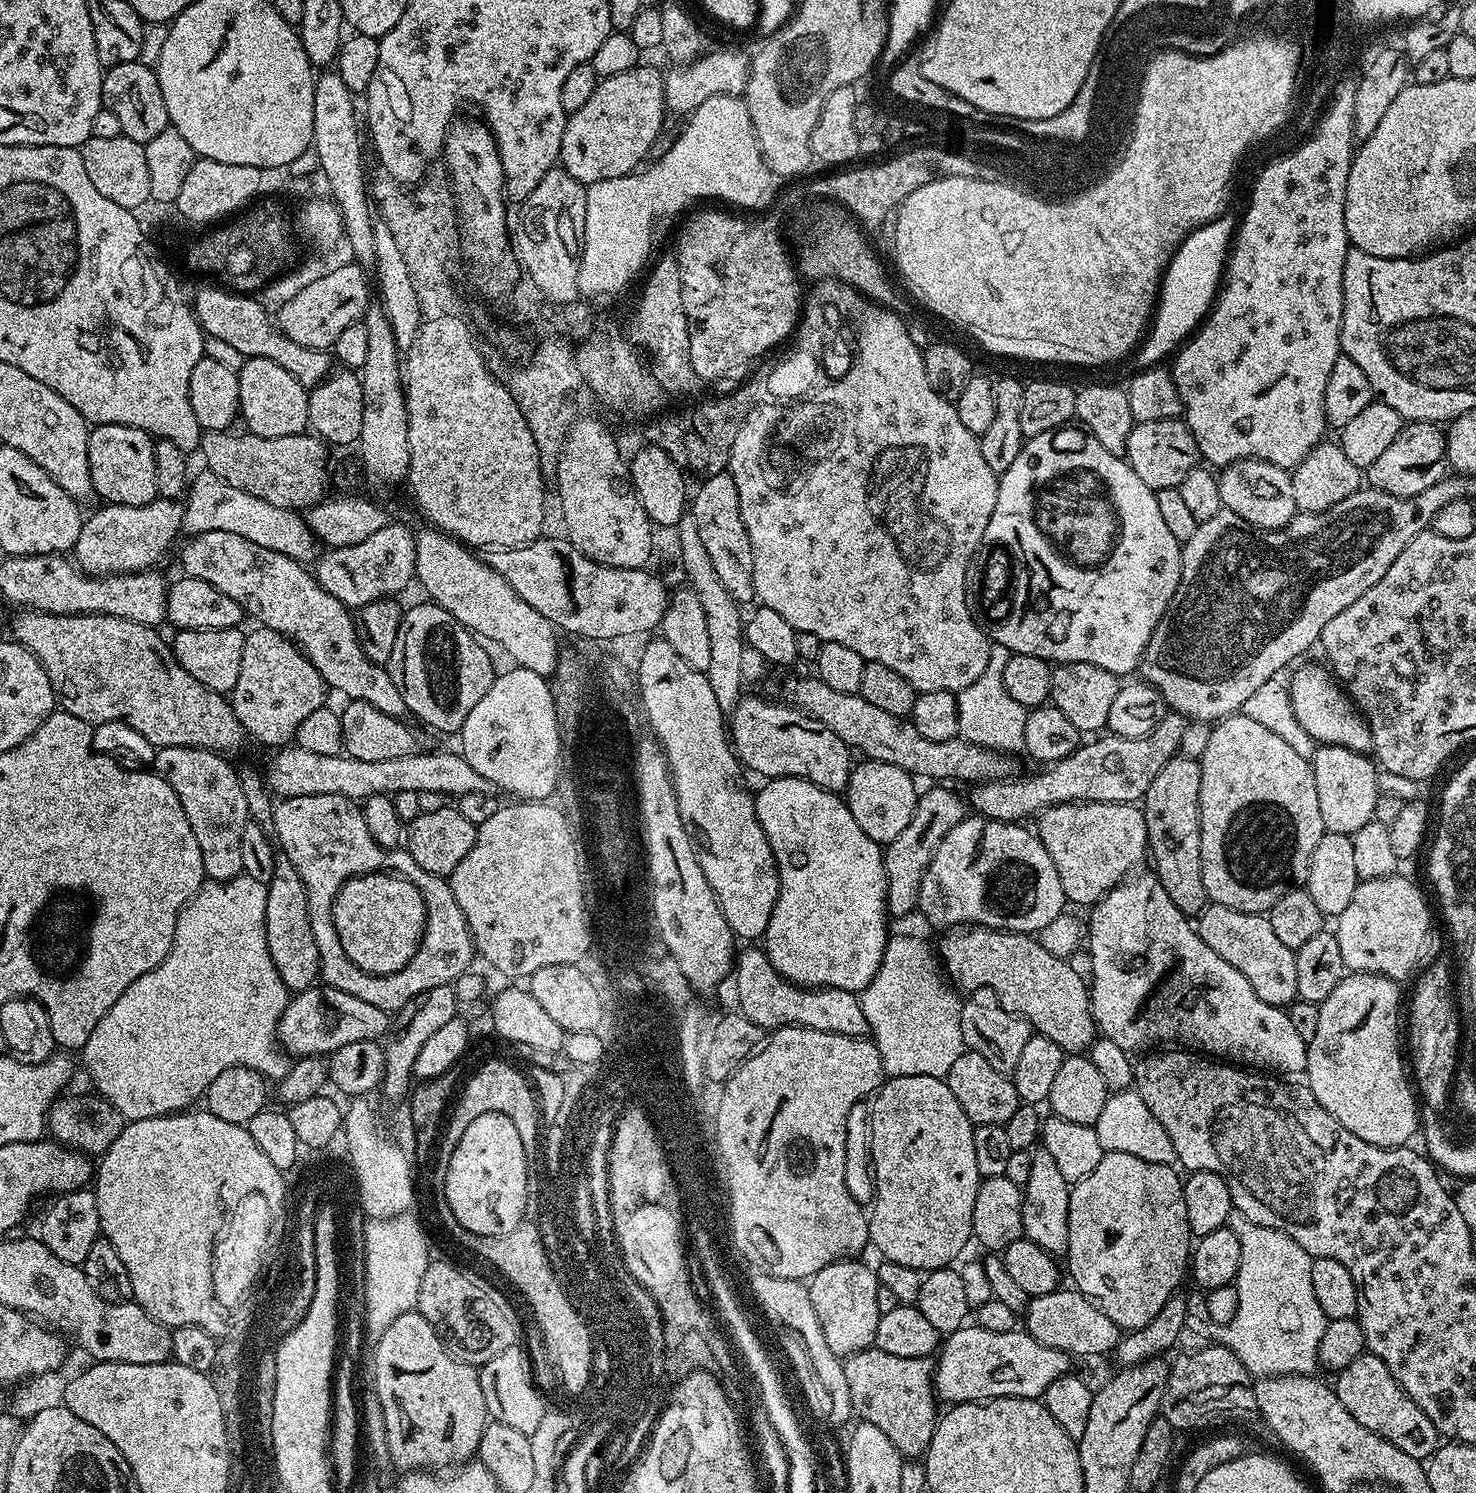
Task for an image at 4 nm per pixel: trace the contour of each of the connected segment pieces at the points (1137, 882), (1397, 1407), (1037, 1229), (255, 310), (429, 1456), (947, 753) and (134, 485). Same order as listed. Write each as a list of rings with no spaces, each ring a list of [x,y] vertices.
[[[1151,871],[1143,872],[1129,875],[1121,884],[1114,885],[1105,896],[1091,905],[1089,912],[1092,913],[1088,916],[1088,924],[1086,920],[1086,952],[1088,948],[1088,956],[1092,959],[1092,980],[1090,976],[1092,1016],[1096,1019],[1097,1029],[1114,1042],[1118,1042],[1118,1046],[1129,1050],[1135,1050],[1135,1048],[1152,1050],[1157,1046],[1183,1046],[1188,1050],[1199,1050],[1212,1058],[1223,1058],[1225,1061],[1235,1062],[1237,1065],[1247,1066],[1252,1070],[1263,1070],[1268,1074],[1303,1073],[1308,1066],[1308,1046],[1305,1040],[1298,1038],[1298,1033],[1295,1032],[1287,1011],[1270,1002],[1262,1002],[1262,998],[1258,998],[1258,994],[1254,994],[1254,986],[1250,986],[1250,982],[1246,982],[1246,978],[1242,978],[1240,971],[1234,966],[1230,966],[1230,962],[1226,962],[1226,958],[1218,958],[1218,954],[1214,954],[1214,950],[1210,950],[1210,946],[1206,946],[1206,942],[1202,942],[1193,921],[1185,916],[1182,910],[1178,910],[1178,906],[1174,906],[1174,902],[1170,902],[1170,894],[1166,894],[1160,879]]]
[[[1365,1351],[1363,1356],[1354,1358],[1354,1362],[1346,1366],[1346,1370],[1335,1373],[1334,1387],[1338,1402],[1342,1402],[1342,1406],[1350,1410],[1350,1415],[1355,1420],[1362,1422],[1366,1430],[1370,1430],[1381,1440],[1398,1446],[1398,1450],[1421,1462],[1427,1461],[1436,1452],[1442,1437],[1436,1431],[1434,1422],[1430,1422],[1430,1418],[1422,1414],[1422,1406],[1418,1406],[1414,1398],[1404,1393],[1402,1386],[1398,1386],[1395,1375],[1386,1370],[1386,1362],[1382,1362],[1382,1358],[1378,1358],[1373,1352]]]
[[[1042,1146],[1031,1149],[1030,1179],[1022,1186],[1024,1197],[1022,1198],[1022,1230],[1023,1239],[1034,1242],[1043,1252],[1053,1258],[1060,1258],[1068,1251],[1068,1215],[1070,1214],[1070,1194],[1072,1193],[1069,1182],[1062,1178],[1058,1171],[1050,1150]]]
[[[224,286],[216,288],[200,288],[194,299],[194,311],[205,337],[221,340],[228,348],[233,348],[240,358],[270,358],[270,362],[278,362],[282,370],[294,374],[298,382],[309,390],[317,388],[321,380],[333,371],[333,357],[327,351],[298,346],[286,334],[280,332],[273,317],[256,301],[252,294],[233,292]]]
[[[413,1310],[402,1314],[400,1318],[391,1324],[386,1334],[382,1335],[382,1340],[374,1347],[374,1387],[380,1399],[378,1412],[383,1417],[386,1426],[386,1438],[388,1439],[388,1455],[389,1461],[400,1467],[400,1470],[444,1470],[449,1466],[459,1466],[467,1464],[479,1453],[480,1439],[484,1433],[484,1428],[490,1423],[490,1417],[486,1410],[486,1398],[482,1398],[482,1382],[480,1381],[480,1373],[473,1365],[465,1364],[463,1360],[457,1360],[447,1348],[444,1347],[444,1341],[440,1339],[440,1335],[430,1326],[430,1322],[426,1322],[426,1318],[422,1318],[419,1311]]]
[[[815,675],[800,676],[797,680],[788,680],[784,684],[783,699],[792,707],[800,709],[808,716],[813,716],[822,726],[834,730],[838,738],[849,748],[862,750],[869,760],[886,762],[890,766],[898,766],[906,770],[913,778],[925,776],[928,782],[952,782],[948,780],[1006,780],[1013,775],[1016,764],[1007,752],[995,752],[993,748],[984,748],[963,738],[946,742],[930,742],[930,738],[922,738],[913,726],[911,719],[889,714],[879,706],[866,702],[859,694],[838,694],[838,690],[830,690],[826,682]]]
[[[98,424],[89,431],[88,434],[88,453],[90,454],[90,478],[92,479],[93,493],[98,497],[101,496],[101,501],[109,504],[121,504],[122,506],[142,506],[149,504],[151,500],[157,499],[156,483],[154,482],[154,450],[156,445],[153,437],[149,436],[142,428],[134,426],[122,426],[121,424]]]

